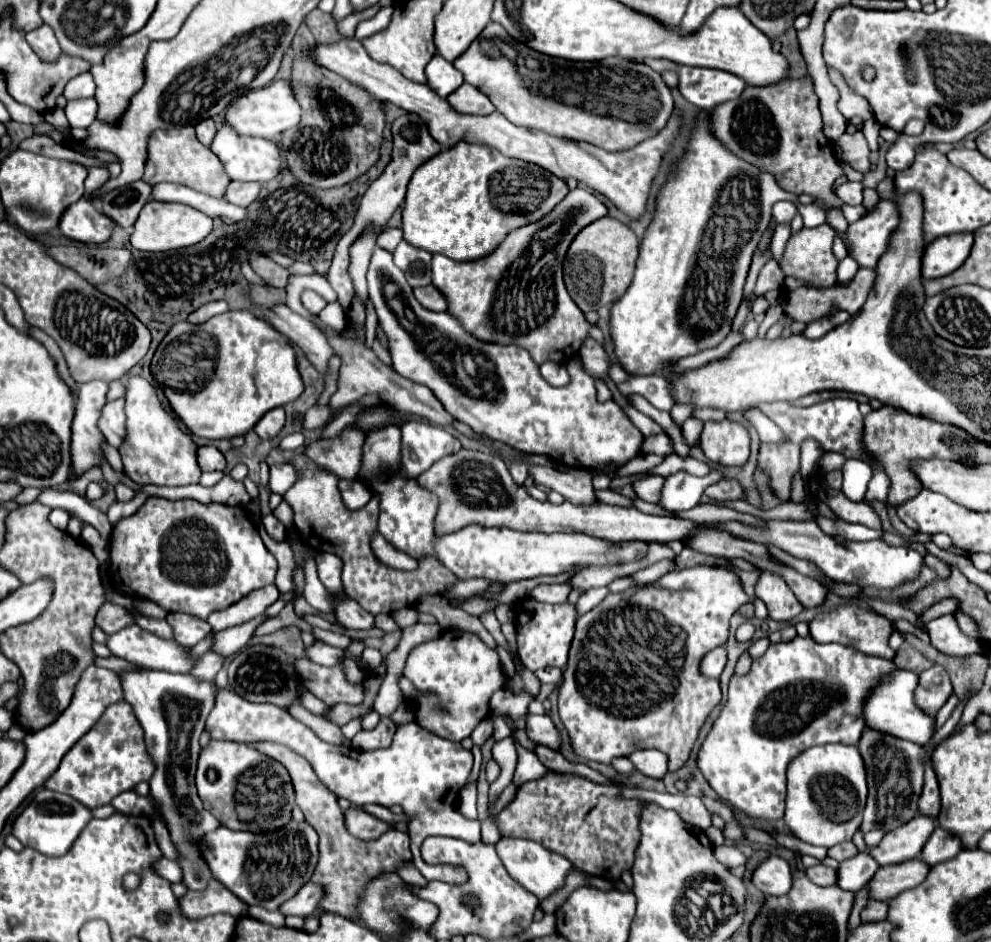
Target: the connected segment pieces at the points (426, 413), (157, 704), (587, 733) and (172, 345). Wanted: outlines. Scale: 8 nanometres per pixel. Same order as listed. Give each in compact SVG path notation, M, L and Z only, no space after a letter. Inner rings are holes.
M347 329L343 331L337 331L333 335L325 333L327 341L331 343L335 355L341 357L343 365L341 365L341 371L339 371L339 389L337 393L331 397L331 403L329 407L333 410L341 409L345 407L347 403L353 403L357 399L361 399L363 395L367 393L377 393L381 395L381 403L389 403L395 407L395 411L401 411L401 413L407 413L407 415L417 415L417 417L423 417L427 419L429 423L433 425L439 425L443 429L451 427L453 423L453 417L445 411L445 407L441 405L441 401L433 395L433 391L429 387L423 387L415 381L409 381L409 379L403 379L395 369L383 365L375 353L371 349L365 347L365 343L359 343L359 339L355 339L355 335L347 335Z
M127 671L121 673L125 701L133 705L133 711L145 731L145 745L155 763L155 773L149 781L151 797L161 811L171 843L175 845L179 859L177 865L183 871L181 883L191 891L207 889L213 879L211 869L201 857L199 841L209 831L219 827L219 821L203 807L195 787L195 767L199 757L199 735L203 733L205 719L215 705L217 687L213 683L197 681L191 675L173 675L163 671Z
M697 565L673 571L649 585L611 593L597 607L581 615L559 687L559 715L575 751L581 757L611 765L615 757L629 757L641 749L657 749L667 755L669 771L681 769L691 755L703 723L721 701L719 679L705 677L699 663L711 649L727 641L731 615L749 601L733 571Z
M225 311L203 325L175 323L153 359L157 359L151 365L153 375L161 375L173 411L197 437L231 439L245 435L267 411L283 407L303 393L289 339L249 311ZM205 335L211 335L217 343L215 359L205 355L209 353Z

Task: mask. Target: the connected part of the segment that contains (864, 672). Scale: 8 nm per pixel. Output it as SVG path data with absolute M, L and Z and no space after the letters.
M797 635L791 641L771 643L761 657L753 659L749 673L731 677L727 705L713 723L711 733L699 751L697 761L701 773L723 801L729 801L749 817L761 817L767 821L781 819L785 811L785 773L791 759L813 745L857 745L861 731L865 729L863 703L867 695L899 669L903 667L895 661L871 657L841 643L817 643L813 637Z

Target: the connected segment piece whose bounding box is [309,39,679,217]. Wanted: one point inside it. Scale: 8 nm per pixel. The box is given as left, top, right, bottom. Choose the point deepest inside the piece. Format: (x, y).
(625, 177)

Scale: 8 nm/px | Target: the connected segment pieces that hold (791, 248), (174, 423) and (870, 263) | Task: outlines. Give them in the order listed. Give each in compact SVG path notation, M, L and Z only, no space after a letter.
M827 223L813 227L813 229L803 227L801 231L793 233L789 237L783 257L779 261L779 267L785 273L785 277L795 277L799 281L805 281L807 287L817 287L817 289L833 287L837 283L835 281L835 267L839 265L837 257L833 255L833 237L835 237L835 231Z
M129 375L125 413L127 413L127 437L119 453L125 465L125 475L129 479L133 479L137 485L167 485L167 487L199 483L203 471L195 461L197 443L191 439L191 433L183 425L179 425L179 419L163 409L155 389L141 375Z
M881 201L875 211L867 213L853 225L849 225L847 239L851 243L849 255L859 267L875 267L883 251L887 249L889 235L899 223L899 213L893 201Z

